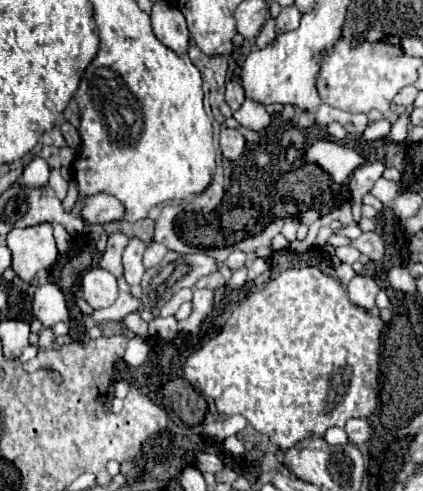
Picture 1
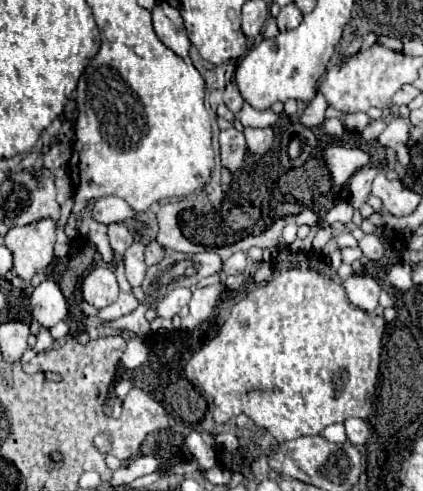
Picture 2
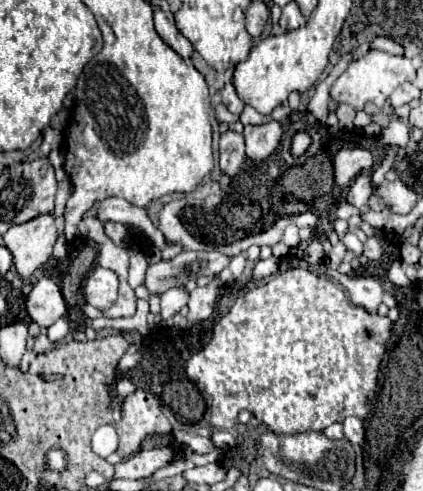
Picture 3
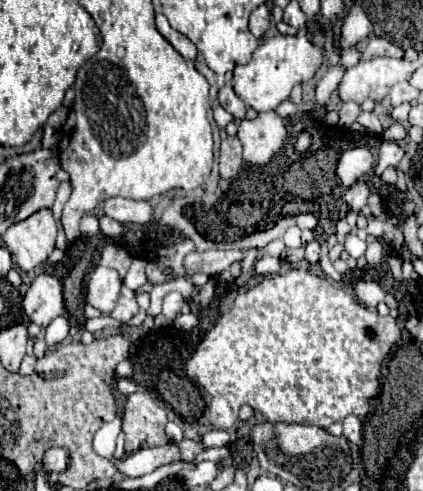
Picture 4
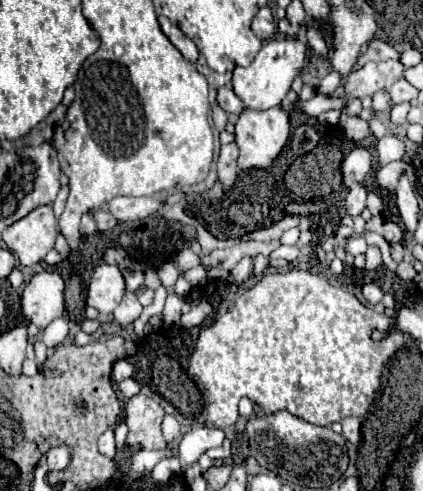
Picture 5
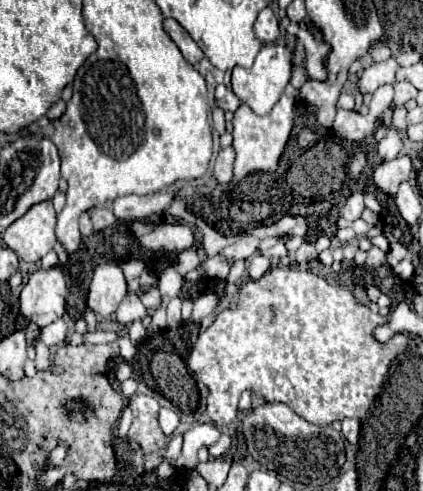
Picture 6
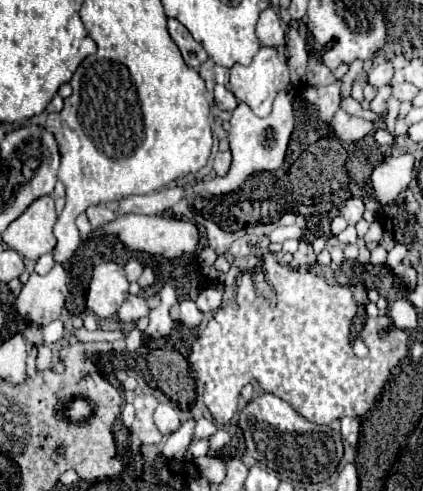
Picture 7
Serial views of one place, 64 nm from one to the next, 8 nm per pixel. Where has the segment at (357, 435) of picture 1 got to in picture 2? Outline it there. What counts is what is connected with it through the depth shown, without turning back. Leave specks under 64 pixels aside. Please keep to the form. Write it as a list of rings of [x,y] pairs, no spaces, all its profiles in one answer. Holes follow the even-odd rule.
[[[348,418],[348,420],[344,422],[344,426],[346,426],[346,436],[348,436],[348,440],[350,440],[354,446],[364,444],[364,442],[368,440],[370,430],[368,430],[368,424],[366,424],[362,418]]]

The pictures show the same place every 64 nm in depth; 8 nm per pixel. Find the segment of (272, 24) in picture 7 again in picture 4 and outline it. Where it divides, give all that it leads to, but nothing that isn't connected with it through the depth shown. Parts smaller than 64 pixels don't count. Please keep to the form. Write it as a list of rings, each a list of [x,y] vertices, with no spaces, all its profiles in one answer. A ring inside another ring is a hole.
[[[262,4],[258,6],[252,14],[250,14],[250,32],[256,36],[256,38],[264,38],[266,30],[270,28],[270,12],[268,8]]]

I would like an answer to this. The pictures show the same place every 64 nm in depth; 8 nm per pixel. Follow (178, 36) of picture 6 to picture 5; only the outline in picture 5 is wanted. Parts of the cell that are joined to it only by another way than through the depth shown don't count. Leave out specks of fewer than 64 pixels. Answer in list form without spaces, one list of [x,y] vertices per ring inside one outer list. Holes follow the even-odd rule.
[[[160,16],[158,20],[160,20],[162,32],[168,36],[168,40],[182,52],[182,56],[184,56],[186,60],[190,60],[192,64],[196,64],[196,60],[198,60],[198,56],[200,56],[196,44],[194,44],[194,42],[192,42],[192,40],[176,26],[176,24],[172,24],[166,16]]]

